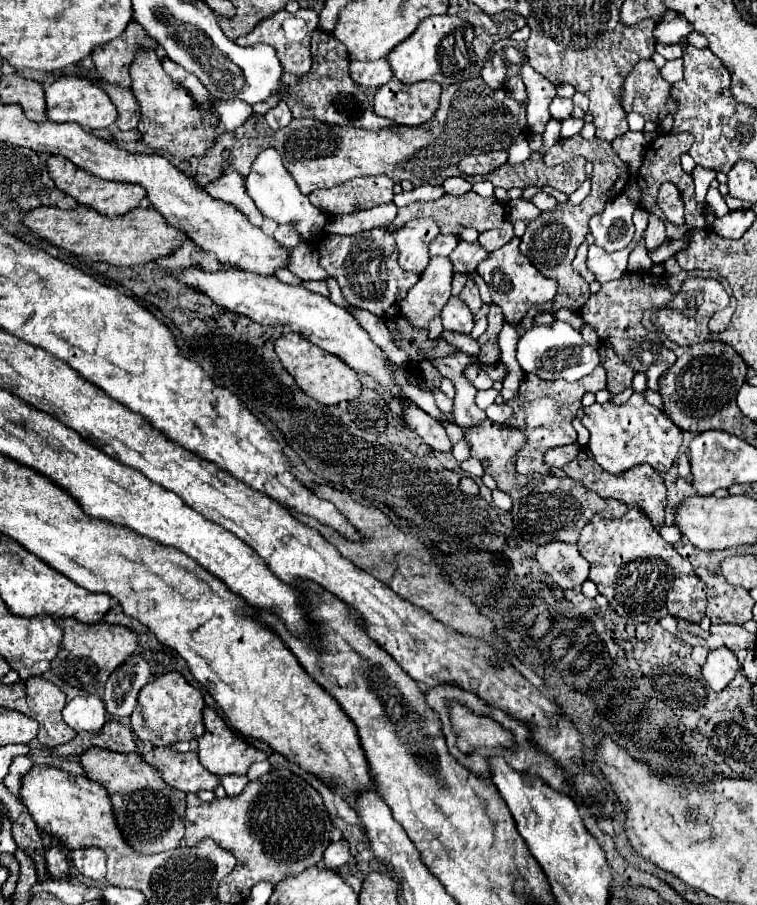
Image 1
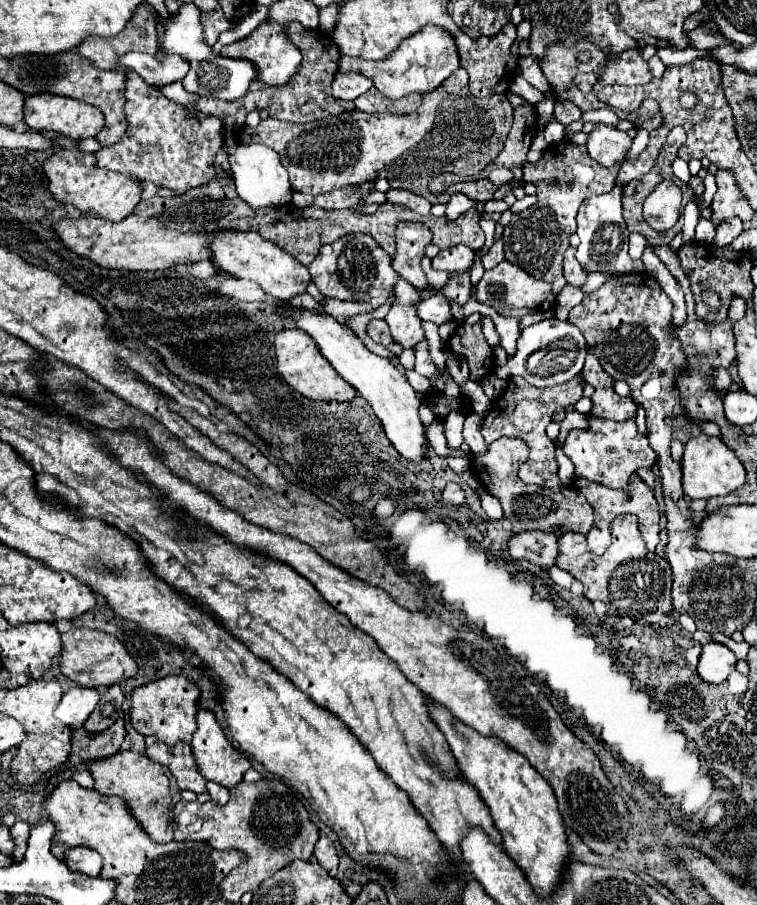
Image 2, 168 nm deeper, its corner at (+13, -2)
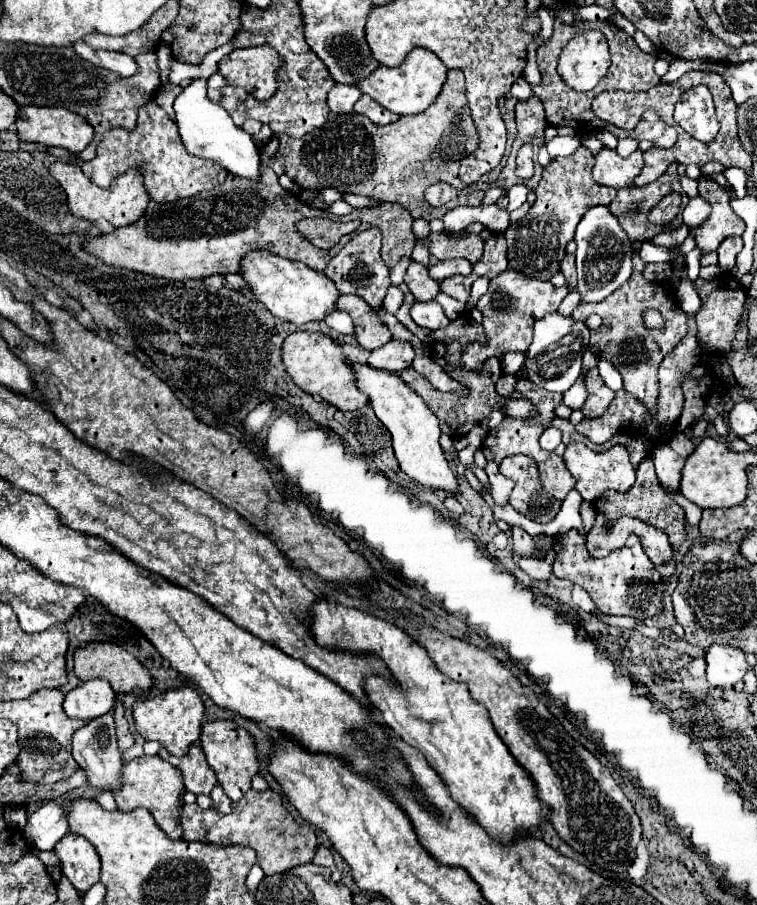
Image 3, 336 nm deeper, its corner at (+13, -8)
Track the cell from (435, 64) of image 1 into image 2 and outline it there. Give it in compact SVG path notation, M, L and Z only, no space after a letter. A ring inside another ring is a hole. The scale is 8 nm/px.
M425 26L413 36L405 38L405 42L401 42L401 46L393 52L393 56L385 60L367 62L363 58L341 56L341 62L339 62L339 72L357 72L357 74L367 76L373 82L373 86L391 100L399 100L413 92L417 94L433 92L457 68L459 68L459 54L457 54L455 42L453 38L449 38L445 30L437 26Z

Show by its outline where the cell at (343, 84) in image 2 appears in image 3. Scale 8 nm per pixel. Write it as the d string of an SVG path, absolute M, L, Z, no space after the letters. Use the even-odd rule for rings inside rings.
M335 84L327 96L327 104L331 112L335 114L345 114L351 112L355 102L361 98L361 90L357 86L347 86L347 84Z

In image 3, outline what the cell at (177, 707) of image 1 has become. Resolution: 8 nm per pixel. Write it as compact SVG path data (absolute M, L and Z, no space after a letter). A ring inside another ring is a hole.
M175 688L175 690L163 690L161 694L149 698L149 700L137 700L133 704L133 718L135 718L135 730L145 740L157 740L163 748L167 748L173 756L183 756L193 742L199 740L201 722L203 722L205 710L201 696L191 688Z

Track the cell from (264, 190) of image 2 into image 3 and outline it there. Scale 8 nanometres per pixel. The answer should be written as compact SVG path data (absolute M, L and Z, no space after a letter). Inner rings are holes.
M193 80L177 98L175 98L175 122L179 126L179 134L183 138L185 148L199 156L199 158L207 158L213 160L217 164L221 164L227 172L239 176L239 178L247 178L251 182L259 182L261 180L261 160L259 160L259 150L253 142L253 138L243 130L237 128L231 120L231 116L215 102L211 102L207 98L207 80Z

